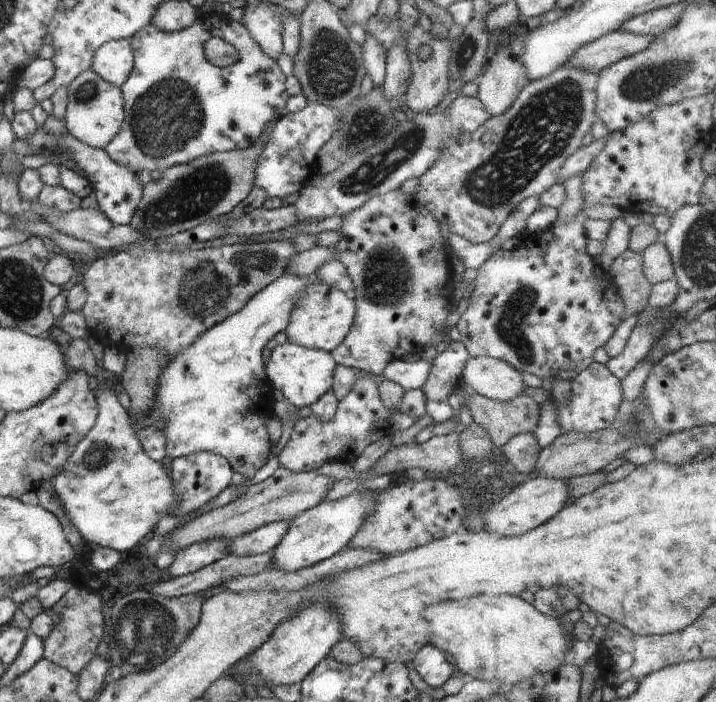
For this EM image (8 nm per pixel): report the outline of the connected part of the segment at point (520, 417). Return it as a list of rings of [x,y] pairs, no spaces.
[[[476,392],[464,401],[473,422],[479,424],[500,450],[508,440],[526,432],[535,434],[538,426],[539,404],[528,394],[508,402],[494,400]]]

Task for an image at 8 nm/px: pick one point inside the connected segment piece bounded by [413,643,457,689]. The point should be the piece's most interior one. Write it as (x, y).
(430, 663)

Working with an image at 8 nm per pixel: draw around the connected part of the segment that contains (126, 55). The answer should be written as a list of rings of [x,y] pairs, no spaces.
[[[111,40],[102,44],[94,54],[91,69],[112,86],[121,87],[134,70],[130,40]]]

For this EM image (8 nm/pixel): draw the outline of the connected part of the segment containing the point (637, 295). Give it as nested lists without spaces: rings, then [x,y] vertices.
[[[628,248],[619,254],[610,266],[610,276],[618,287],[622,302],[624,302],[624,318],[637,316],[646,309],[652,292],[652,284],[648,282],[643,272],[642,253]]]

